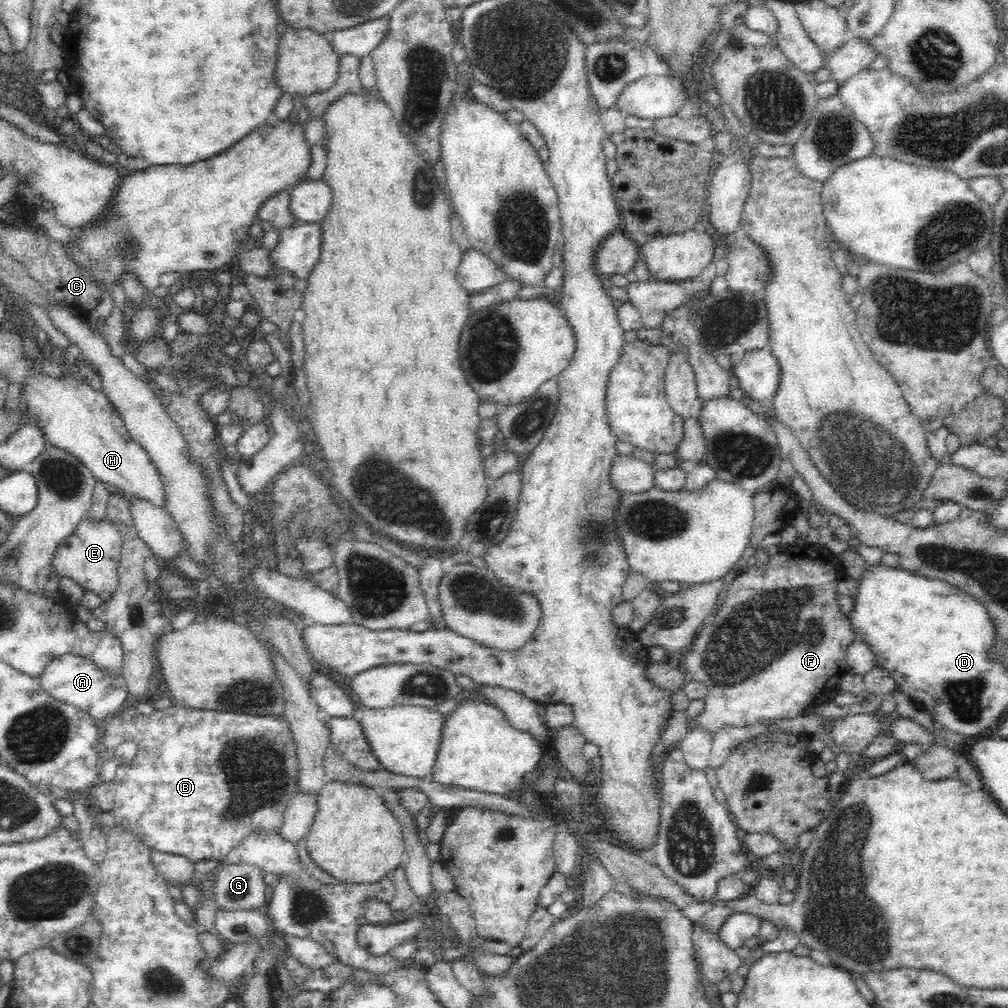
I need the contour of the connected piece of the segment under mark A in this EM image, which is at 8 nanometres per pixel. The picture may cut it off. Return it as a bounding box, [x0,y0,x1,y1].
[41,653,128,724]

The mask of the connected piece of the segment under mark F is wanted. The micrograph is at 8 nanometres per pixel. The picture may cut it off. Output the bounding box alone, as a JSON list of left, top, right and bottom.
[682,544,858,734]

